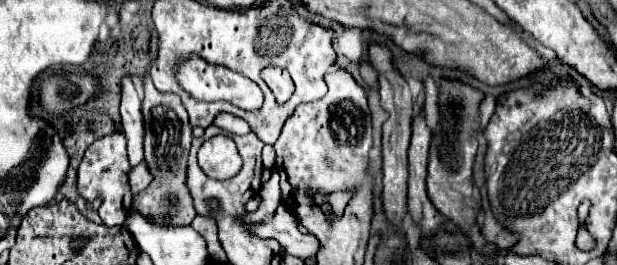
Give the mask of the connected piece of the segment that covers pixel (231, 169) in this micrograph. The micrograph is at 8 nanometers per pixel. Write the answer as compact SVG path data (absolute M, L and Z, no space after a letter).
M218 134L205 141L197 158L203 172L215 180L229 180L241 170L241 156L227 135Z

